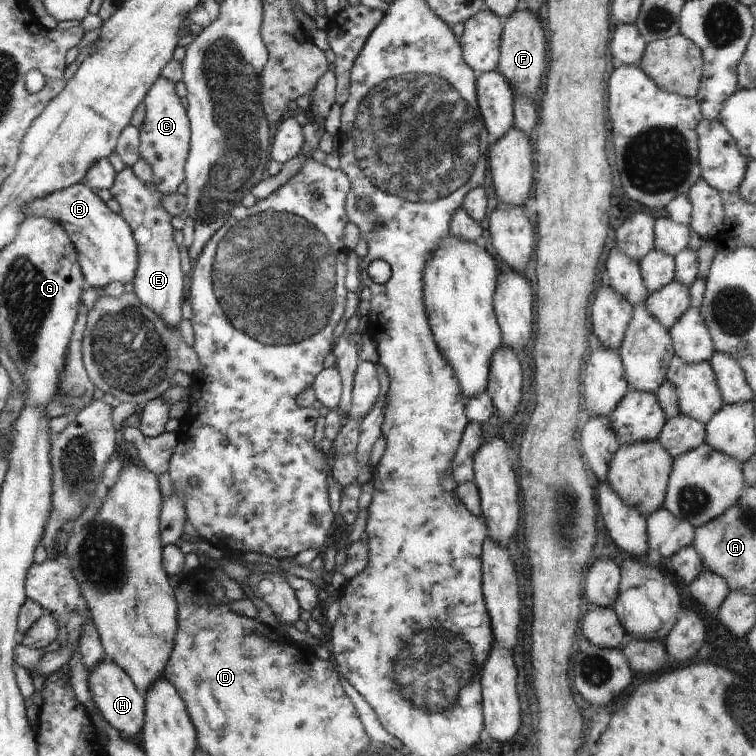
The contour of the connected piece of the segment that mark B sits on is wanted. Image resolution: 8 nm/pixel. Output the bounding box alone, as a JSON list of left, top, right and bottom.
[25,183,138,290]

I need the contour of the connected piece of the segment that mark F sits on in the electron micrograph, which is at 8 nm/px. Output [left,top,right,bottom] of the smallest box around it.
[497,5,546,98]

